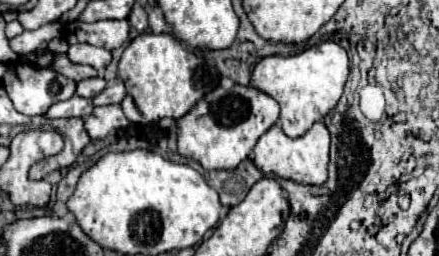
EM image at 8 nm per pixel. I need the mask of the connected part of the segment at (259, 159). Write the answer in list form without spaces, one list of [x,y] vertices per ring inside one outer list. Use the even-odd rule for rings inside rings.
[[[316,122],[304,136],[300,136],[300,138],[290,138],[290,136],[286,136],[284,132],[282,132],[282,128],[280,128],[280,124],[274,124],[266,134],[262,134],[260,136],[260,140],[256,142],[256,146],[254,146],[254,150],[252,150],[252,160],[254,160],[254,164],[256,164],[256,168],[260,168],[266,176],[270,176],[270,172],[274,174],[274,176],[280,176],[280,178],[288,178],[288,180],[294,180],[294,182],[300,182],[300,184],[324,184],[326,182],[326,178],[328,178],[328,172],[326,172],[326,168],[328,168],[329,164],[329,153],[330,153],[330,132],[328,132],[328,128],[324,126],[324,122]]]

